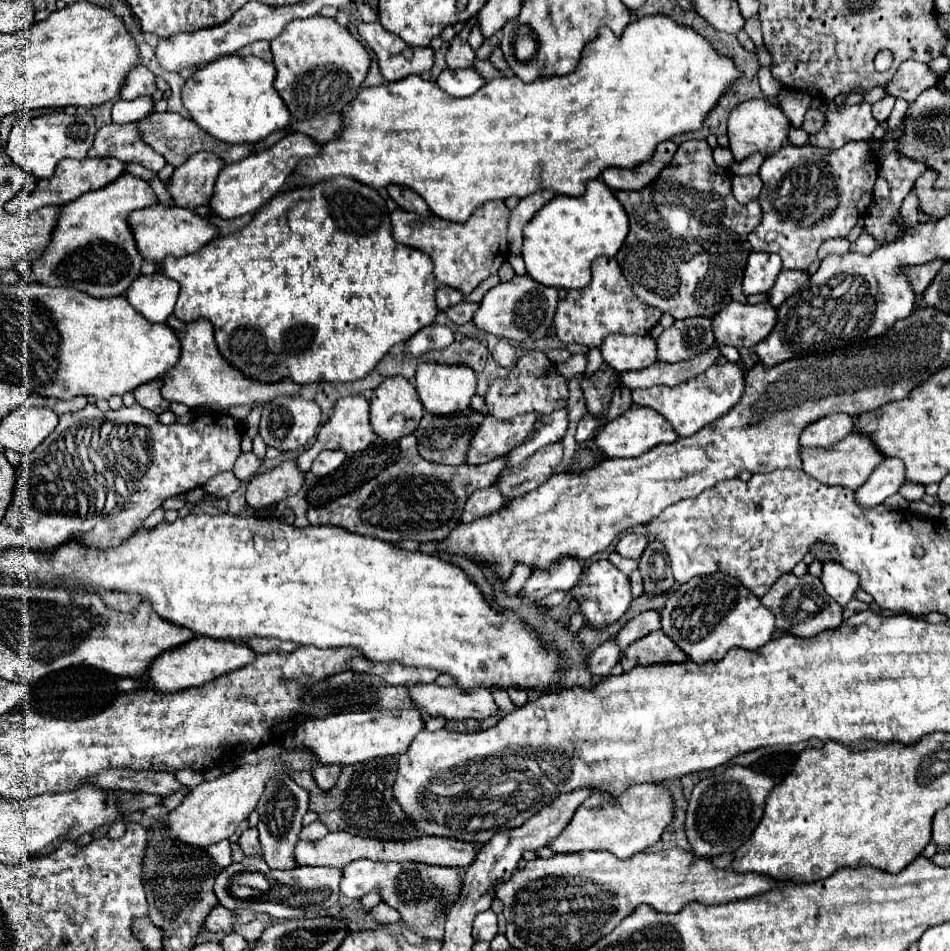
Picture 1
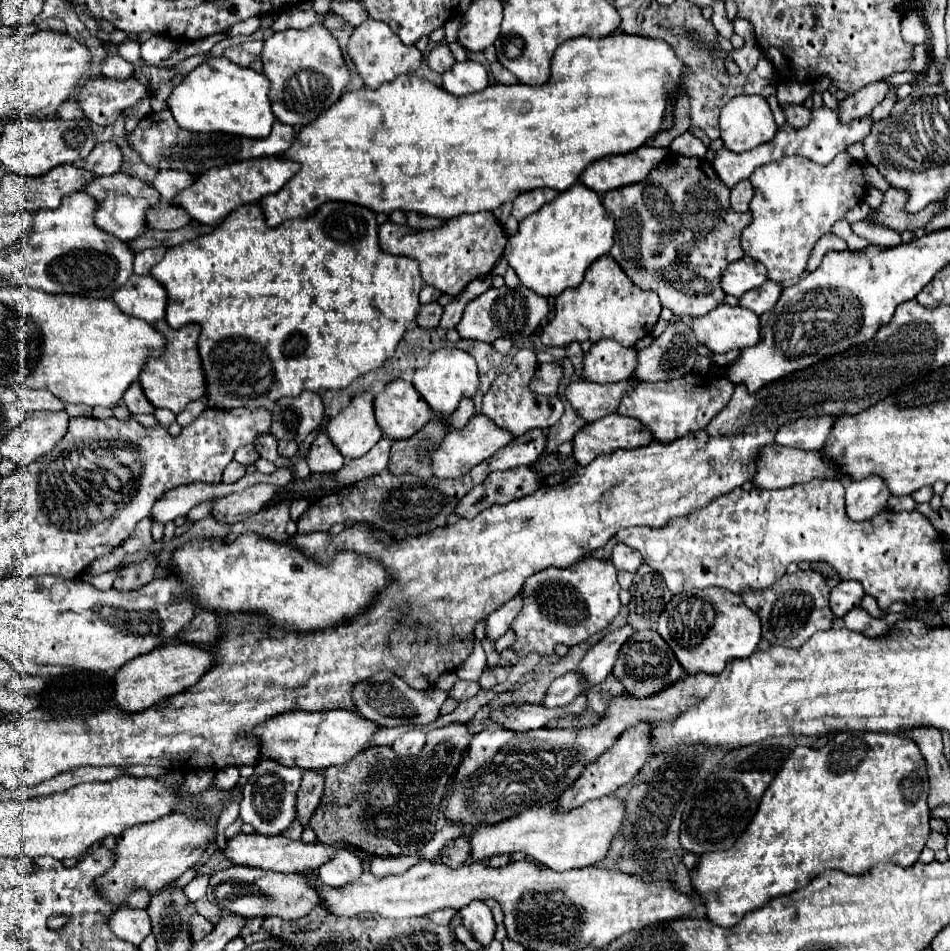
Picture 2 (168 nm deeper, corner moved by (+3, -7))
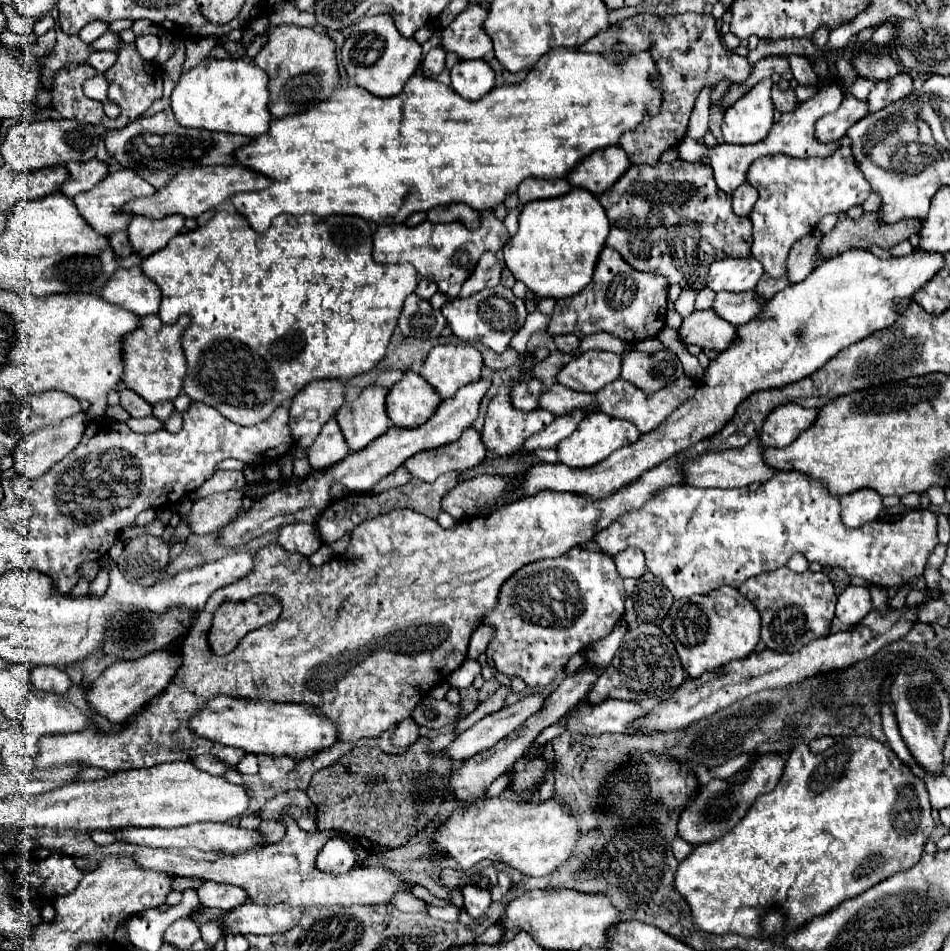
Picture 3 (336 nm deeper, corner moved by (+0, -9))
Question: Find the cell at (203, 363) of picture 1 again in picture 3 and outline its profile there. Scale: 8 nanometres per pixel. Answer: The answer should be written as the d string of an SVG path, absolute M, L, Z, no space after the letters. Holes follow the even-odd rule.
M145 316L141 318L141 328L125 338L123 384L135 390L149 404L159 404L165 400L173 402L183 392L187 362L185 352L181 348L181 334L189 326L189 322L191 322L189 316L181 316L175 324L167 326L161 322L159 316Z

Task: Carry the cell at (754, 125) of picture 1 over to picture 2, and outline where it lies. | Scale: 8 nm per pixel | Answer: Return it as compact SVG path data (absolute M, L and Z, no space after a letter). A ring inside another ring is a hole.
M736 96L720 112L720 138L732 152L746 152L768 142L776 130L764 96Z

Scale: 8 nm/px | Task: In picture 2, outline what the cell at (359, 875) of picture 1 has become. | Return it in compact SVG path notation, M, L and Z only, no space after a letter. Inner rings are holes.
M338 850L334 858L330 858L322 868L318 868L318 876L324 884L330 886L342 886L350 880L358 878L362 874L362 862L356 858L356 854L348 850Z

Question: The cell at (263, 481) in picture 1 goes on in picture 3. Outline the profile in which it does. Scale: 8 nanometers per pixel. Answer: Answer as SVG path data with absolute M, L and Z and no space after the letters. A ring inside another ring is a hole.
M229 490L221 494L211 494L195 500L189 522L195 534L207 534L213 530L221 530L241 512L241 502L245 494L243 490Z

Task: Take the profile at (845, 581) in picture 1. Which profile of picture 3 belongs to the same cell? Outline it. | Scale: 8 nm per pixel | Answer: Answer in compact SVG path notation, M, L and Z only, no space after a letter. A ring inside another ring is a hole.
M847 586L837 600L837 618L847 624L859 624L871 612L869 590L865 586Z

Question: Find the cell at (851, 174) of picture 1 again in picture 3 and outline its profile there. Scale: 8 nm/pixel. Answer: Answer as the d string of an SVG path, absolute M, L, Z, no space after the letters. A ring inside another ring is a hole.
M843 146L829 158L759 158L747 174L747 182L757 188L759 200L749 218L753 222L751 254L773 278L787 276L787 256L797 240L813 232L827 214L841 214L859 206L871 194L869 182L855 166L851 148Z

